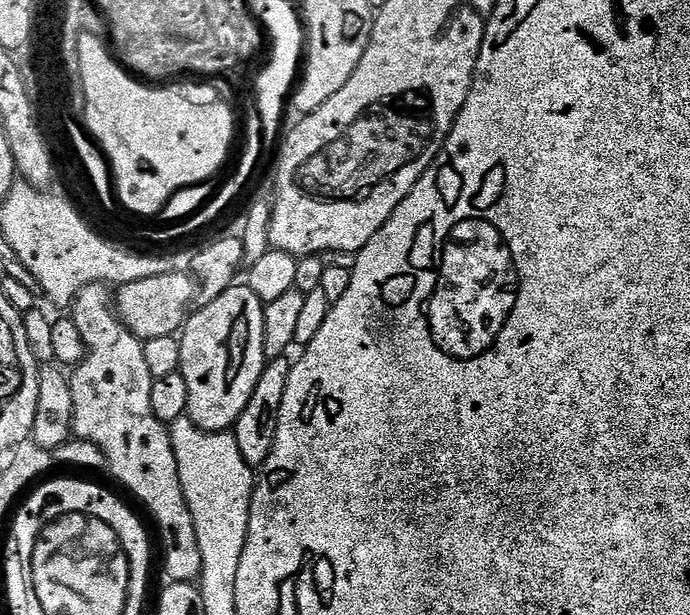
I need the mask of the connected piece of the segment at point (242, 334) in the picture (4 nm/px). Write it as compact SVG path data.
M233 286L222 294L222 298L214 298L214 302L205 308L196 308L185 320L178 336L182 350L179 372L182 378L186 378L186 391L190 394L186 414L202 430L227 432L235 425L242 410L246 410L246 402L250 402L250 394L254 394L254 386L258 386L258 378L262 378L266 363L262 346L264 306L254 290L247 286Z

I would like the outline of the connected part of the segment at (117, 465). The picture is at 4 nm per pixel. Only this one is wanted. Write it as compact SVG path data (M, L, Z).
M87 284L85 288L81 288L75 300L70 305L70 319L78 326L78 331L82 334L82 342L84 343L84 360L82 363L75 365L74 371L71 373L72 393L74 394L74 416L72 418L72 431L75 439L89 440L94 446L98 446L104 455L104 462L107 471L112 471L112 476L124 488L129 488L146 507L152 511L152 516L156 519L156 524L160 527L160 548L164 551L164 572L168 575L169 581L177 584L186 584L189 582L199 581L200 571L202 570L202 550L198 550L198 534L194 530L194 518L190 514L190 506L184 497L182 490L182 482L178 478L178 462L174 458L174 446L172 439L168 433L169 425L163 424L154 414L154 408L150 406L150 390L152 389L152 375L146 366L146 354L144 353L144 341L139 340L135 334L131 333L126 325L120 321L114 311L114 292L109 285Z

